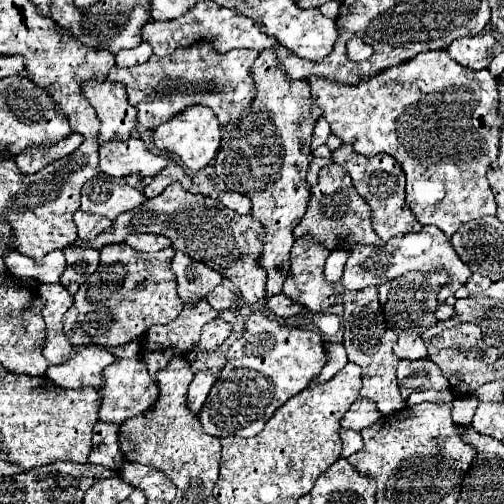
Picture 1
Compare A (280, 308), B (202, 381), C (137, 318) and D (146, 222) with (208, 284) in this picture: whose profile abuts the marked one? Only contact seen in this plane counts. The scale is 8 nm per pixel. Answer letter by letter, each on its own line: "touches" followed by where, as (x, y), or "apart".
A: apart
B: apart
C: touches (176, 279)
D: touches (201, 262)

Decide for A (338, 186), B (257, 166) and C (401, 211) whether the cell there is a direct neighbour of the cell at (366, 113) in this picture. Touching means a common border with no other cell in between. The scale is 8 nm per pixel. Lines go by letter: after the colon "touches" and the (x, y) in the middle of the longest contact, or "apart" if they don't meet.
A: apart
B: touches (320, 109)
C: touches (400, 167)

